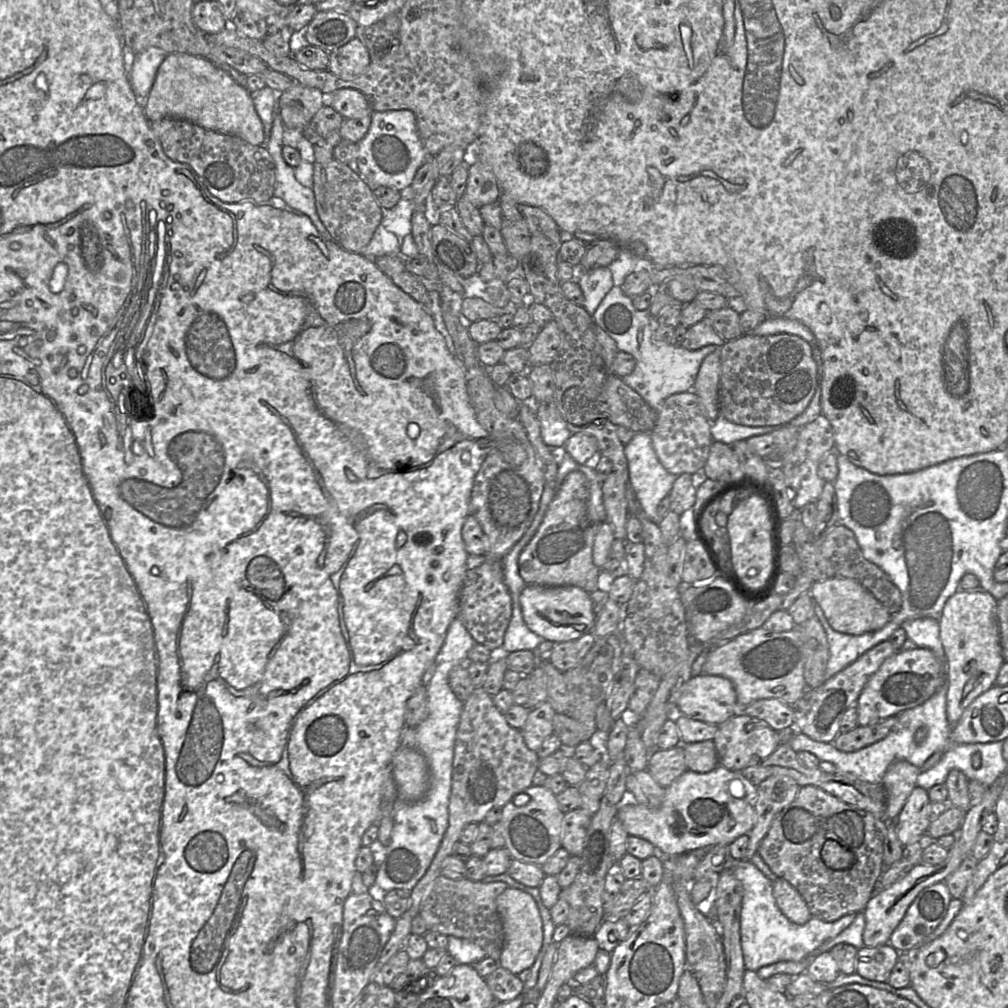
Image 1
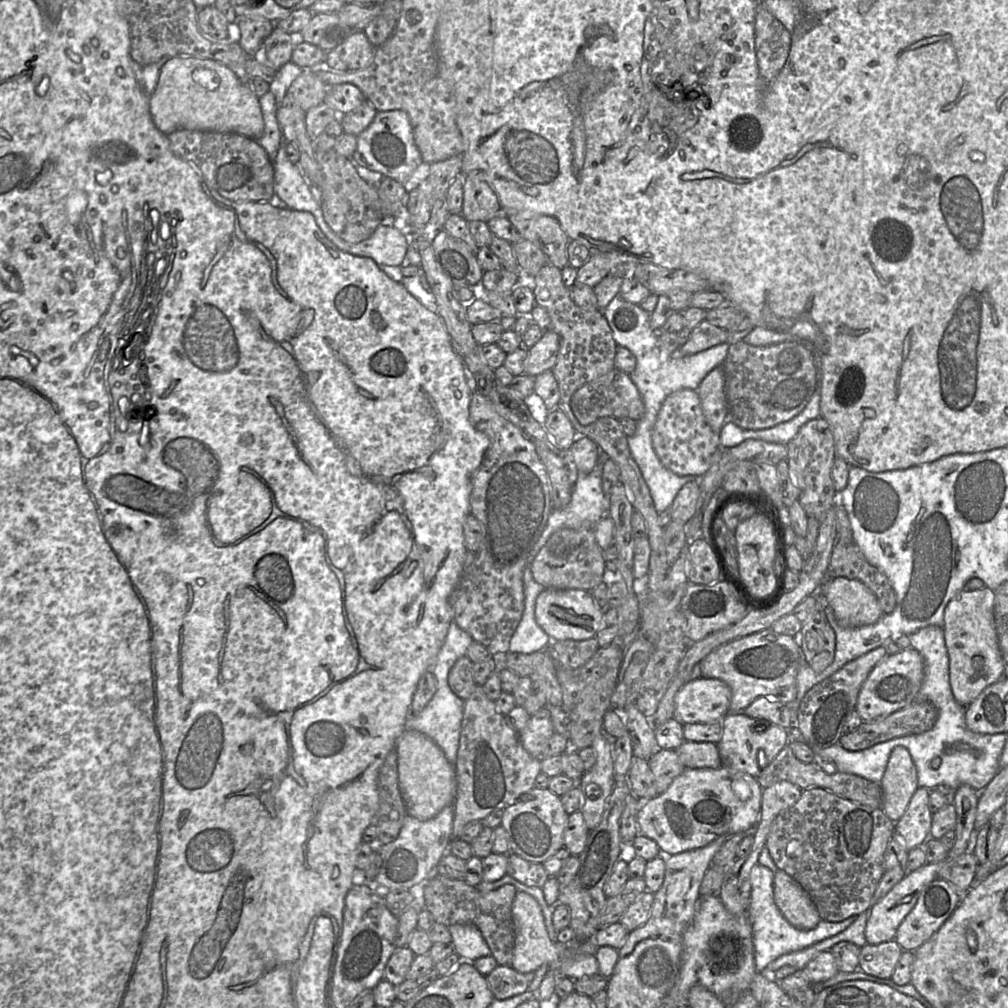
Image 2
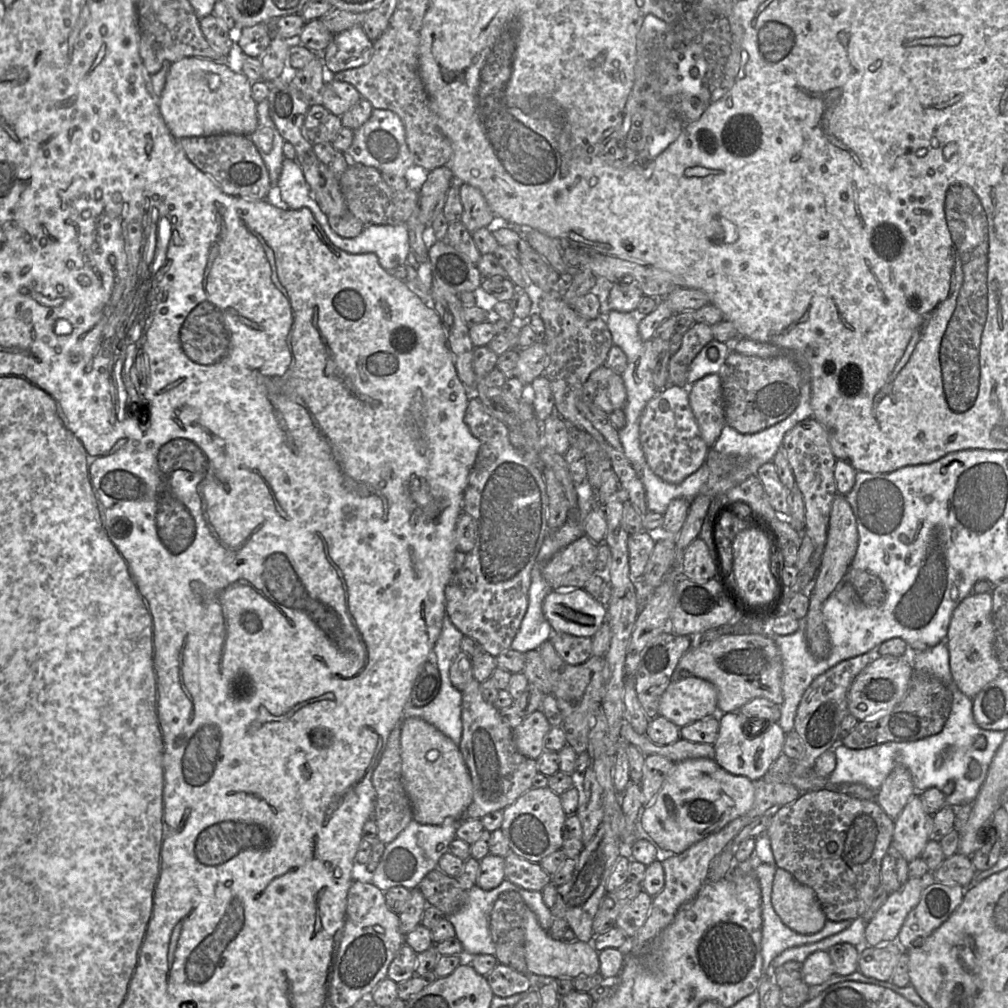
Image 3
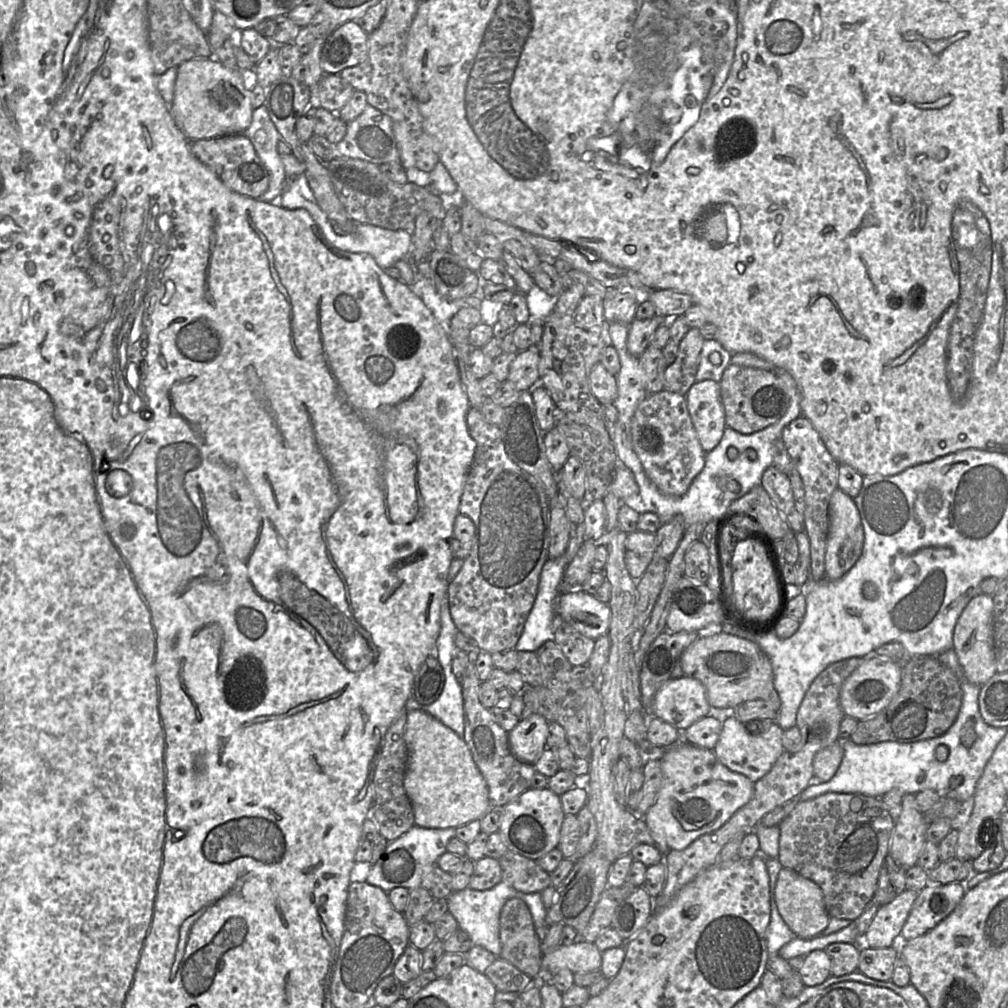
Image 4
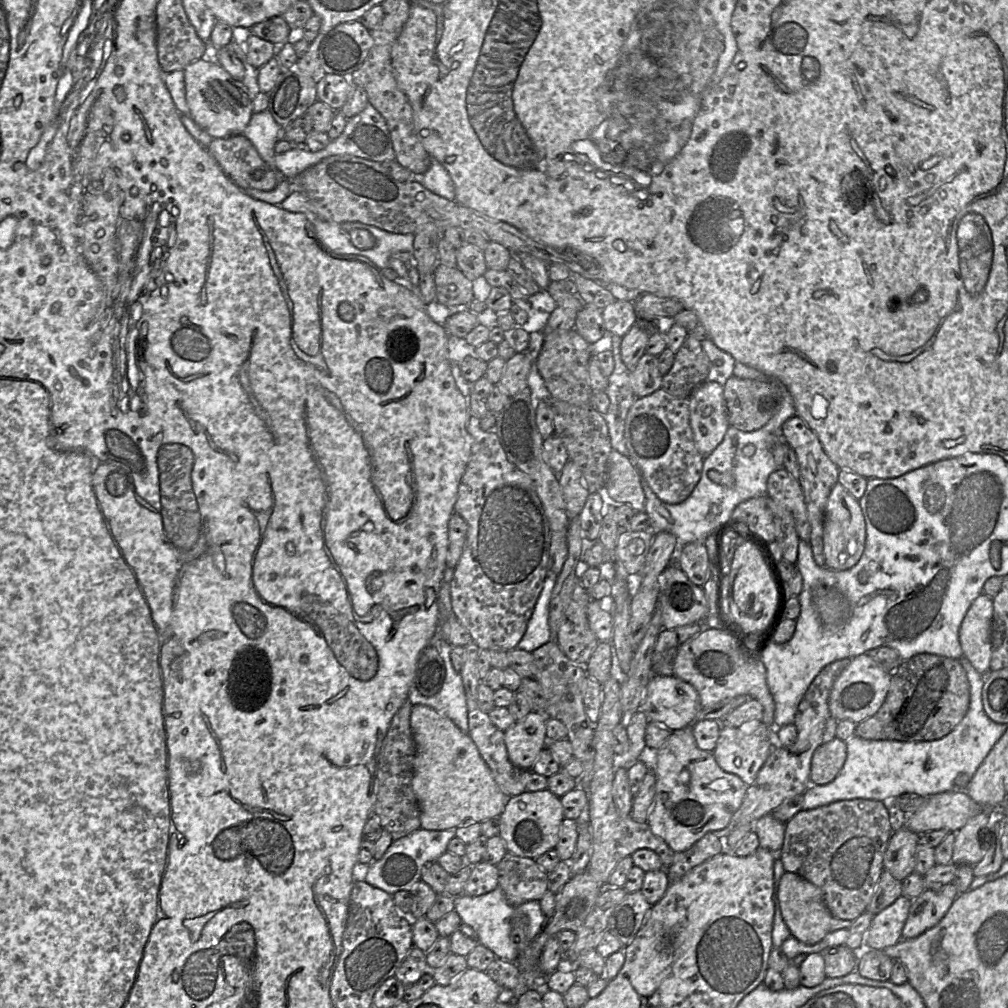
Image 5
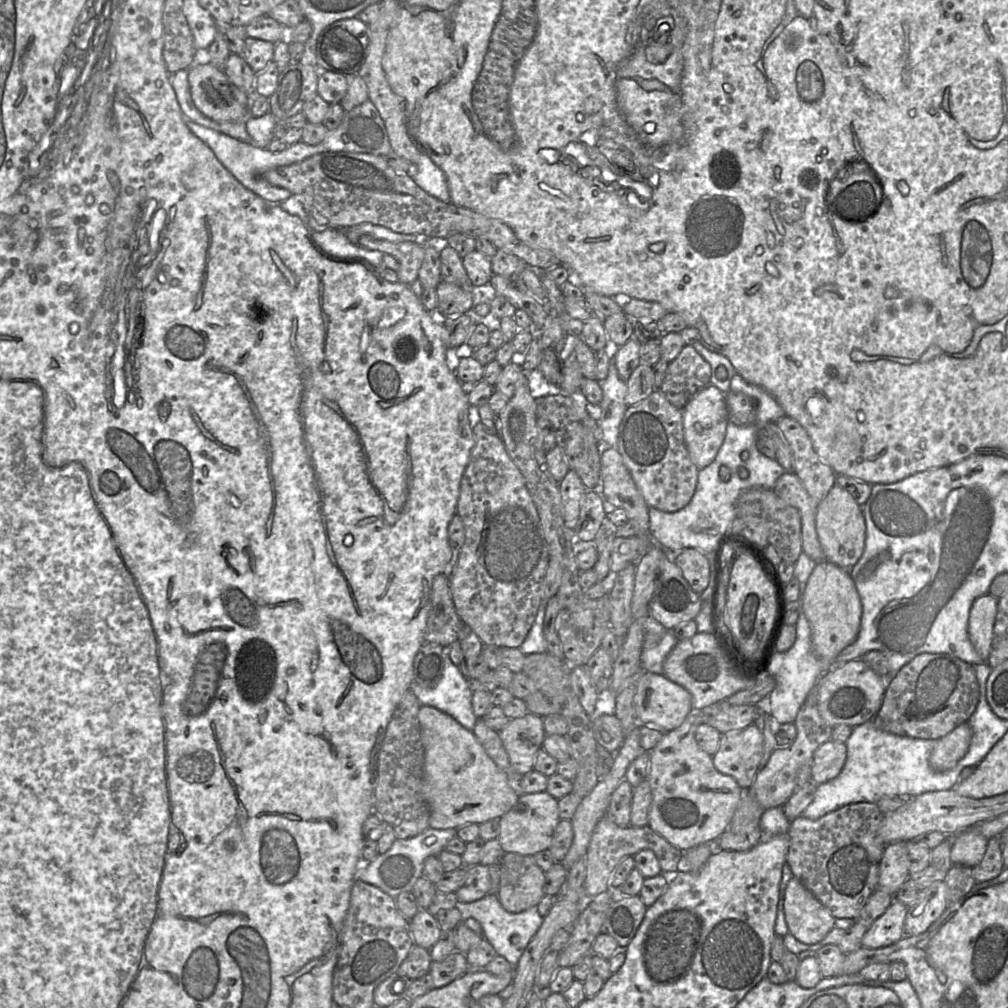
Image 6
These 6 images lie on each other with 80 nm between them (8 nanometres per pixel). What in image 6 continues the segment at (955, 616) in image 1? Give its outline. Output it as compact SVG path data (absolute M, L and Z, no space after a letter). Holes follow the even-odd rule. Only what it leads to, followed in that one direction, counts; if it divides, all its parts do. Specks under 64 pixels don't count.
M986 594L972 604L968 618L968 636L975 650L986 661L990 655L998 599Z

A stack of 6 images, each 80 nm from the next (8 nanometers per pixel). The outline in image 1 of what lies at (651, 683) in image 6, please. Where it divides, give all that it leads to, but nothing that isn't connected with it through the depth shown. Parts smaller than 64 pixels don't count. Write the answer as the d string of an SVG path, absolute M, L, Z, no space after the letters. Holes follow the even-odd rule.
M701 673L682 687L676 713L720 725L740 711L733 683L726 677Z

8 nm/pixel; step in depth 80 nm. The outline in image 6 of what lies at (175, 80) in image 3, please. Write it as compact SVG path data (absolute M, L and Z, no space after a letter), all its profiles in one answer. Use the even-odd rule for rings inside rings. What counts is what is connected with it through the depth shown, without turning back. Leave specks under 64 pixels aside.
M208 63L187 70L192 101L204 116L217 122L246 119L253 95L234 85L223 69Z

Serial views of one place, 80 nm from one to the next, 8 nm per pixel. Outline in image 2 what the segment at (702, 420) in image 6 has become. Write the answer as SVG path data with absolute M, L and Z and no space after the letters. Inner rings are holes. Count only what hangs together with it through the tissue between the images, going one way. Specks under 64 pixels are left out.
M722 366L714 368L706 375L700 383L697 393L708 424L718 434L728 420L728 405Z

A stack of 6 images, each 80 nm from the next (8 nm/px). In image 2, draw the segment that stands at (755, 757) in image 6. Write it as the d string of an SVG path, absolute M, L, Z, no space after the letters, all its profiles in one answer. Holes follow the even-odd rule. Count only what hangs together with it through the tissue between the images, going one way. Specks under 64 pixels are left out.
M729 712L724 717L721 739L717 743L723 766L746 772L757 778L761 771L789 743L789 732L786 728L773 723L768 725L755 724L760 719L762 718L753 718L743 712Z

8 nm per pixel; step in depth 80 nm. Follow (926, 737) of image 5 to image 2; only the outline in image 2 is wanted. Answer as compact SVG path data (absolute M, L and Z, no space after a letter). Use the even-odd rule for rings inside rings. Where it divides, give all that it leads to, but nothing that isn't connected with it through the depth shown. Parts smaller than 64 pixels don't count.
M915 697L909 705L882 719L863 721L853 732L843 734L839 744L847 750L859 751L893 738L921 734L933 728L938 716L935 704Z

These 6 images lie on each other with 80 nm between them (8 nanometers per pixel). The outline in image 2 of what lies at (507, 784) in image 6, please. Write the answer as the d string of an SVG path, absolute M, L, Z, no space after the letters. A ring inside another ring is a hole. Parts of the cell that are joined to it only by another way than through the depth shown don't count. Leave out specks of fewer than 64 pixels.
M404 730L397 740L398 786L407 815L419 820L435 817L444 807L453 805L457 792L455 767L441 748L427 735Z

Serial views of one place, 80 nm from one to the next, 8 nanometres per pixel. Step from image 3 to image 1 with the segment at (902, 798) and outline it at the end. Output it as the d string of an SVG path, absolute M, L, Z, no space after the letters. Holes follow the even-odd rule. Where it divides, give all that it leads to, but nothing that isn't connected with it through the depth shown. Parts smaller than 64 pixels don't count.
M899 759L888 767L882 785L887 794L886 818L896 820L908 797L917 786L920 768L910 762Z

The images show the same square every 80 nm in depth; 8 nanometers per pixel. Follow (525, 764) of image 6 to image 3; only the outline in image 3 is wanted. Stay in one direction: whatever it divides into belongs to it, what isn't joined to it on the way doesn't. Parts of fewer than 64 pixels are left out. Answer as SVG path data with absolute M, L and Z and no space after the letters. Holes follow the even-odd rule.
M536 710L513 729L517 750L524 756L537 760L545 751L545 736L551 728L545 715Z

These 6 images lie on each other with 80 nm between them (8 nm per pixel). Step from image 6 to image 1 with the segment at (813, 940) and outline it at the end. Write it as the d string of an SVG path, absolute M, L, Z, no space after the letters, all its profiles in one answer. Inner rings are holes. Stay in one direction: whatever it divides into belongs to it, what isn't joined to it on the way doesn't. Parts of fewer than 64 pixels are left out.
M777 878L773 883L773 896L780 911L793 923L803 925L807 923L812 914L806 902L787 880Z

